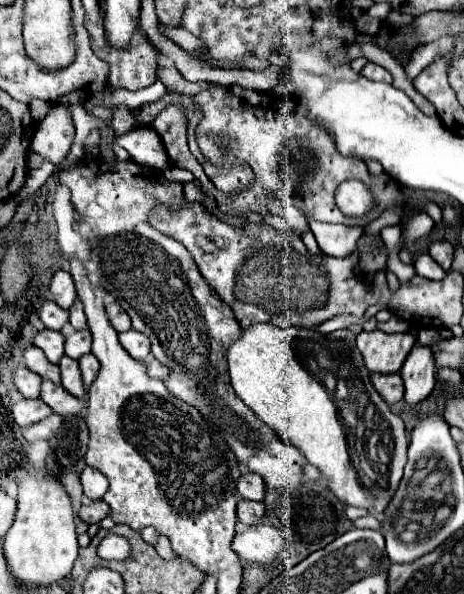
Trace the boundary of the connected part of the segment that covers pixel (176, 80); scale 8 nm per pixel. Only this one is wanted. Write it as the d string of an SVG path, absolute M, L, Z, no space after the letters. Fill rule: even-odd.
M175 66L170 68L159 68L157 77L166 87L170 87L175 92L185 95L196 95L208 89L210 86L208 82L192 83L185 80Z

